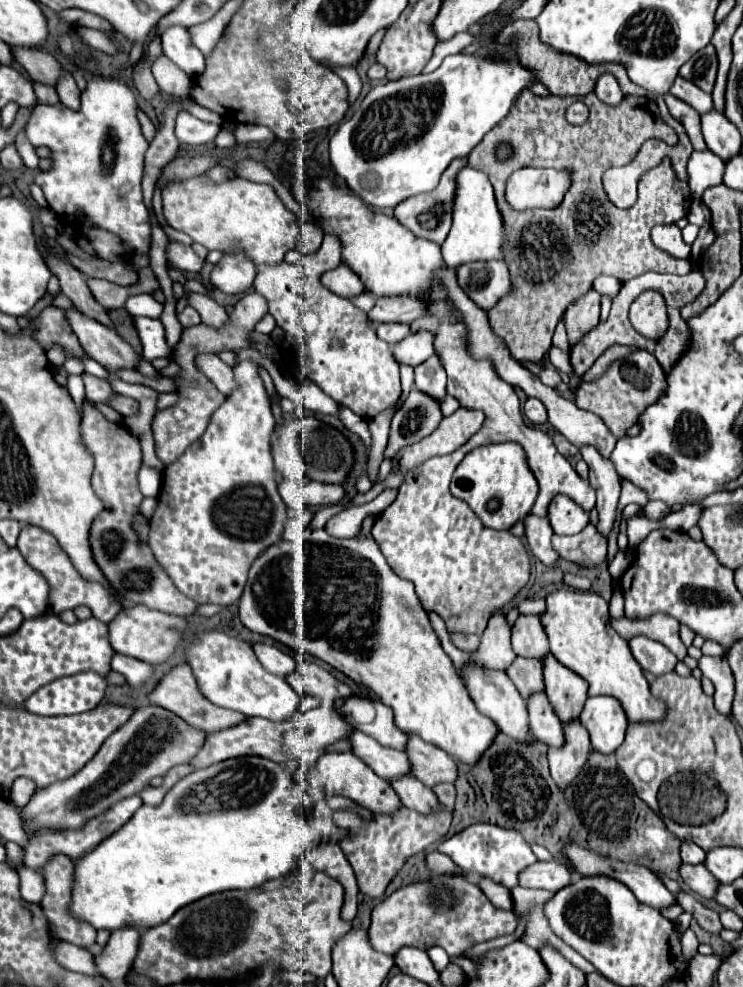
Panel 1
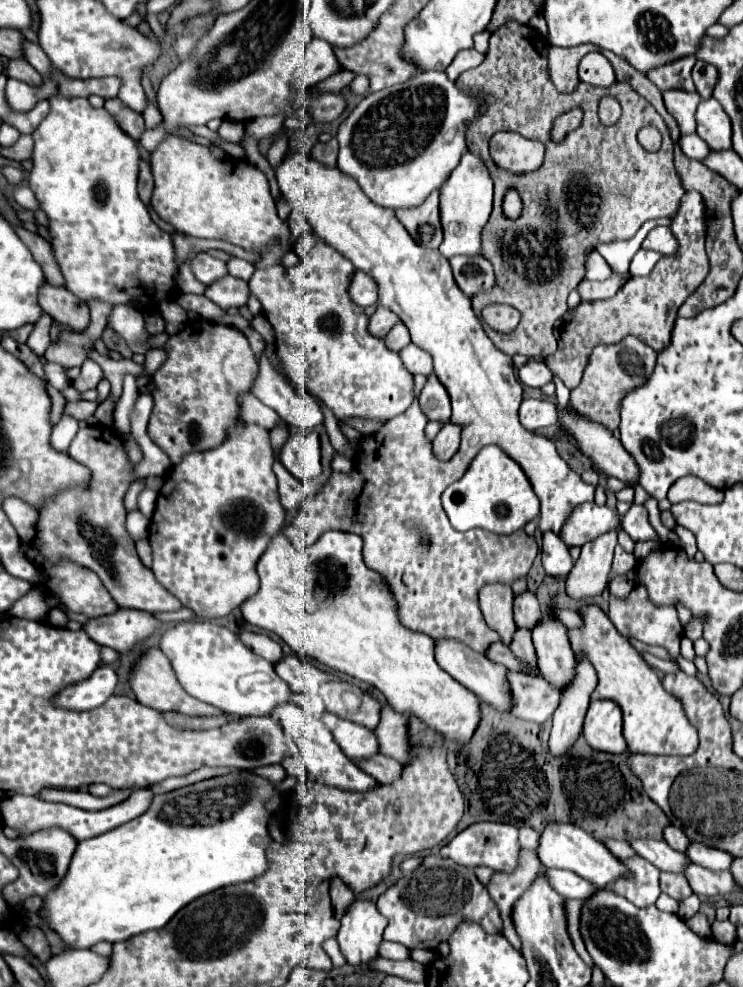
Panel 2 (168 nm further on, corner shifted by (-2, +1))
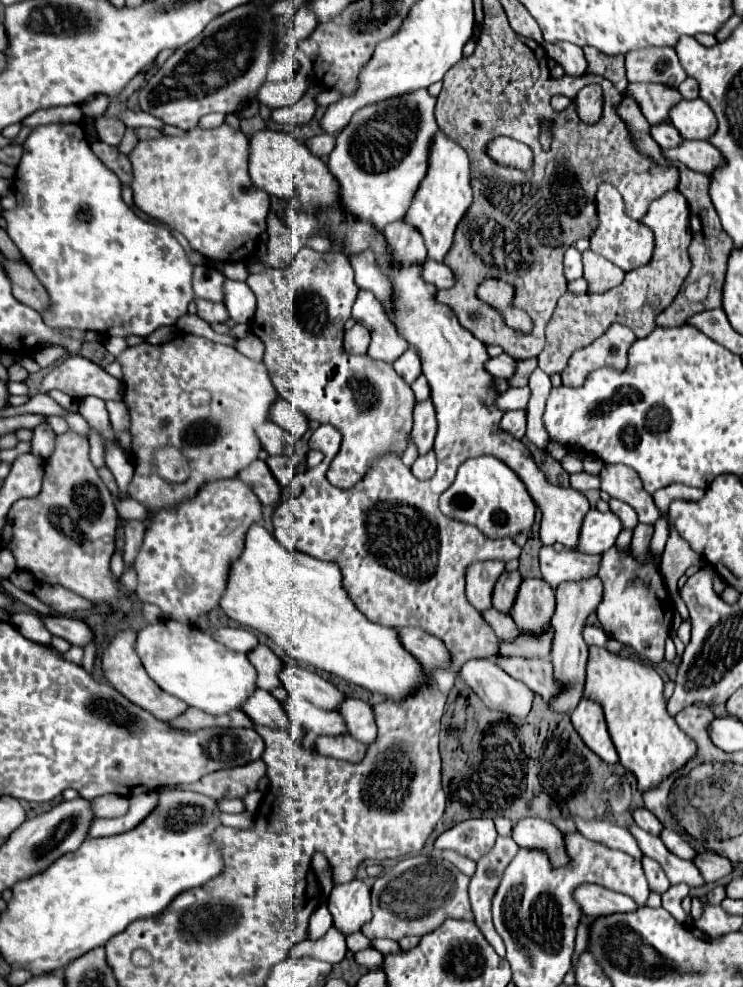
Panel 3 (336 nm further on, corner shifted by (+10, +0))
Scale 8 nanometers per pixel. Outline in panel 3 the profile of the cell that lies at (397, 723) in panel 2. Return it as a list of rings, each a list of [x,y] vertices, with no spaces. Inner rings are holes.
[[[346,697],[344,703],[338,707],[338,713],[344,717],[346,727],[350,735],[356,737],[356,741],[364,745],[372,745],[372,741],[376,741],[378,727],[376,727],[370,703]]]

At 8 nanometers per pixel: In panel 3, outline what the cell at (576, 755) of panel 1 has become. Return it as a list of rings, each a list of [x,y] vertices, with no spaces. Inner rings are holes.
[[[588,577],[588,581],[568,581],[558,585],[556,589],[556,613],[552,617],[552,665],[558,691],[554,693],[552,701],[548,701],[554,713],[572,713],[578,701],[582,699],[584,681],[586,681],[586,659],[588,659],[588,645],[582,639],[582,627],[586,617],[598,607],[602,599],[602,581],[598,577]]]

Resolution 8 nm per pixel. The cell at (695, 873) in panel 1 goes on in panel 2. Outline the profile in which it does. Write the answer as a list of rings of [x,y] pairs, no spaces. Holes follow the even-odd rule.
[[[630,838],[628,844],[634,848],[636,854],[652,862],[658,870],[664,872],[678,872],[684,874],[684,864],[688,864],[688,858],[682,852],[672,850],[664,840],[654,838]]]

